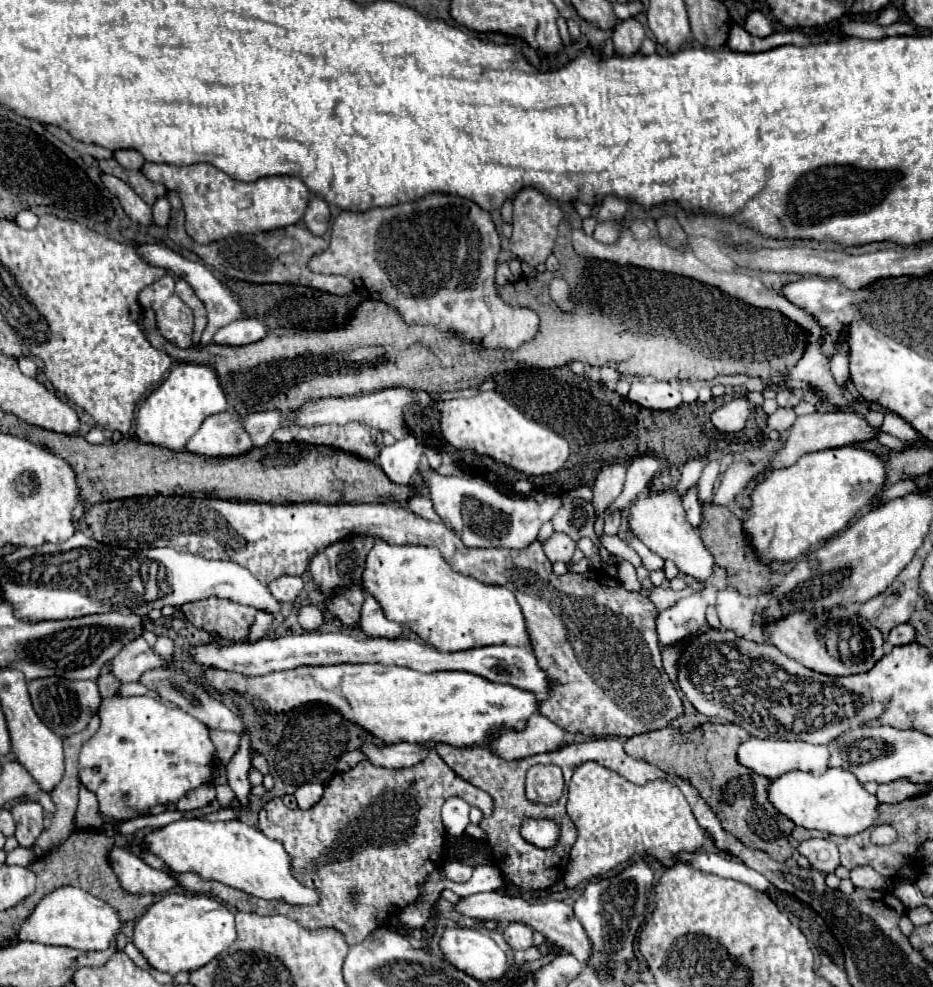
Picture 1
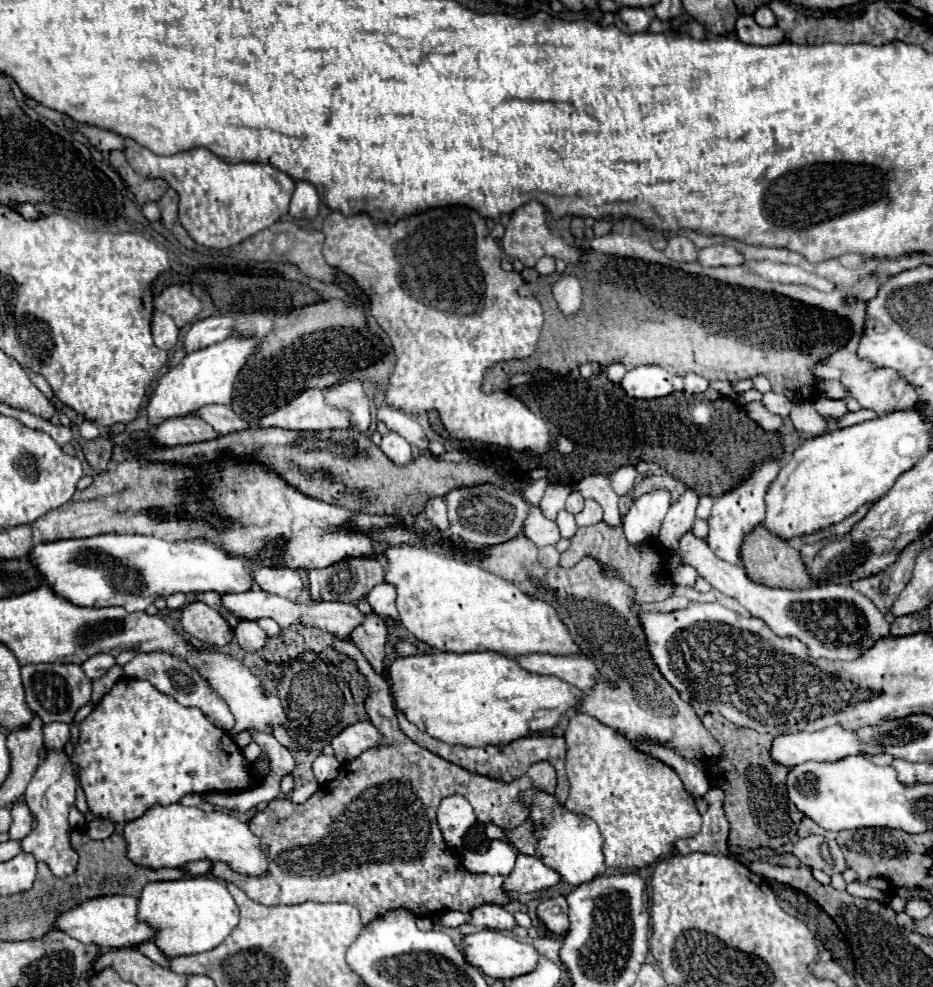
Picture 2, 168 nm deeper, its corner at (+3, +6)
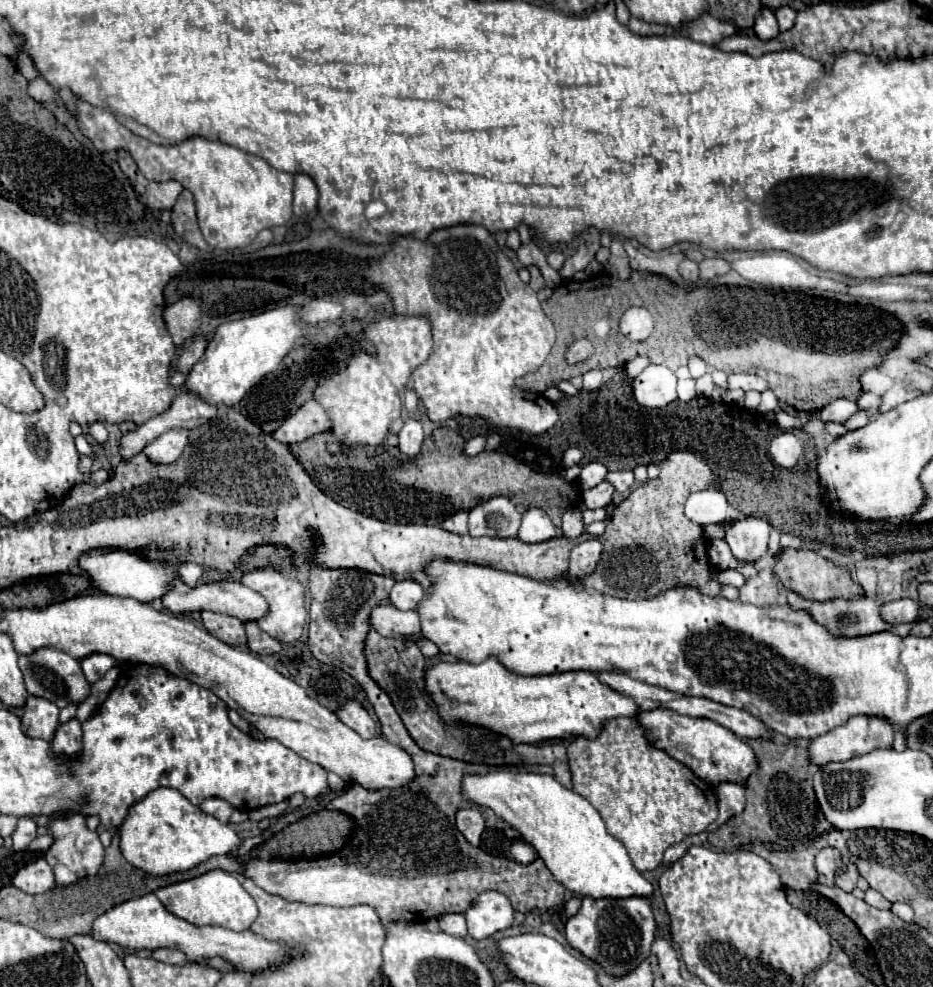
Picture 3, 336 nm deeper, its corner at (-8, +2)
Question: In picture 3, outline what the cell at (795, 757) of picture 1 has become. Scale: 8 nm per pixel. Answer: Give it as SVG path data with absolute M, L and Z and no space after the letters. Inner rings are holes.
M853 716L845 724L829 730L827 734L811 740L809 754L811 762L825 766L827 762L841 762L859 754L867 754L875 748L891 748L893 744L893 724L881 716Z

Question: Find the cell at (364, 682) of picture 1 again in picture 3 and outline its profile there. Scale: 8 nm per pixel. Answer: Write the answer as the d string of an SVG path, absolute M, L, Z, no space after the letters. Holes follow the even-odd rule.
M487 658L481 664L439 662L427 670L427 690L431 690L431 698L447 722L467 718L467 722L487 726L519 744L569 740L575 736L595 740L603 722L639 714L639 706L631 696L599 682L593 672L579 670L549 676L519 676L509 672L495 658Z

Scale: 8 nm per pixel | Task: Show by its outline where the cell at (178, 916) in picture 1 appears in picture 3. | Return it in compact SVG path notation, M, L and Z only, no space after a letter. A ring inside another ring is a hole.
M211 870L197 878L163 886L155 890L155 894L167 906L167 910L171 910L175 916L187 922L193 922L195 926L219 924L229 930L247 930L257 918L255 900L245 892L241 882L225 870Z

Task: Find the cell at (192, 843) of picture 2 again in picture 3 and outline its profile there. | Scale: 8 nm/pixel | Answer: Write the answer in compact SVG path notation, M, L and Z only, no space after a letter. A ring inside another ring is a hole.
M155 788L145 798L131 804L119 826L119 838L119 846L127 862L155 876L191 870L209 856L229 854L239 846L239 842L243 842L229 824L221 824L213 816L201 812L199 806L191 804L173 788Z

